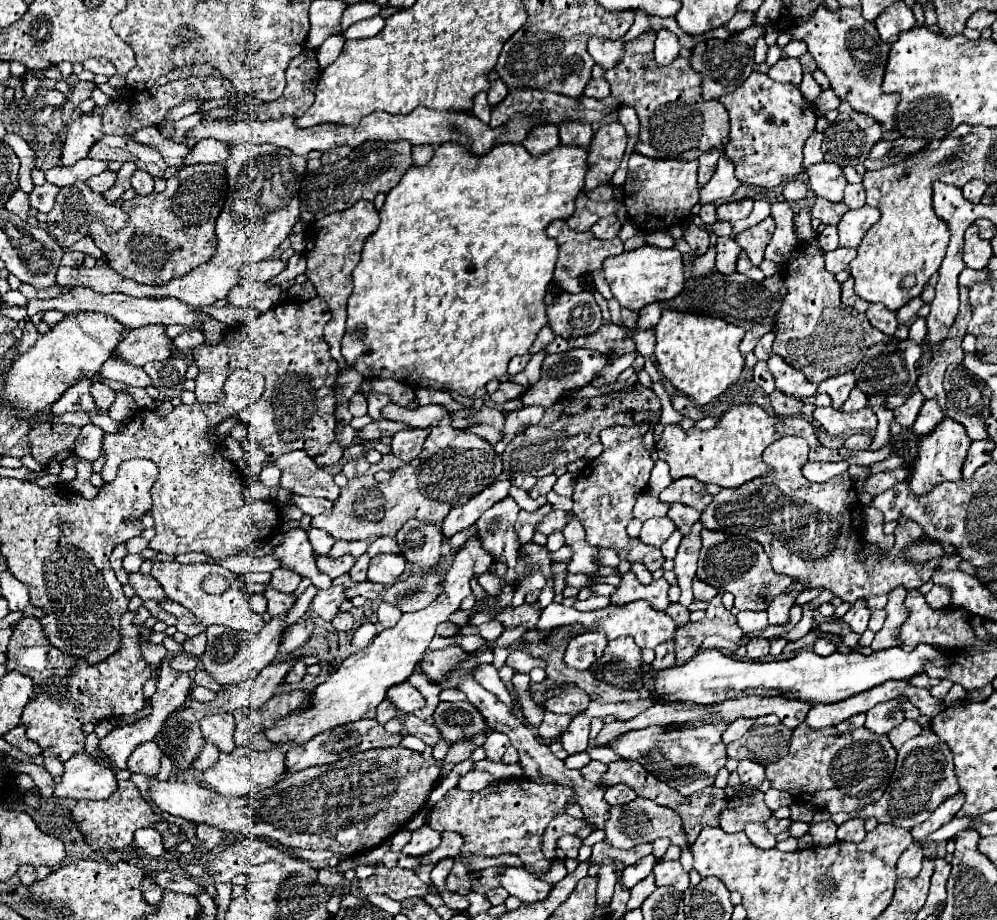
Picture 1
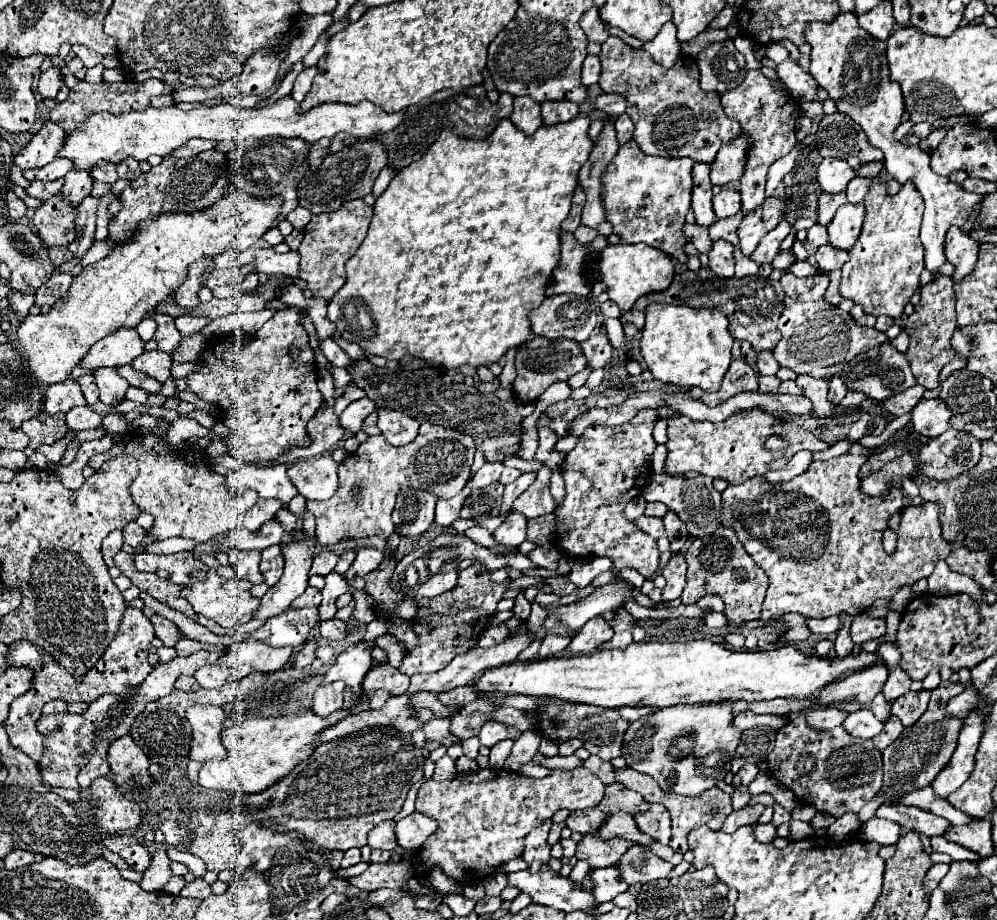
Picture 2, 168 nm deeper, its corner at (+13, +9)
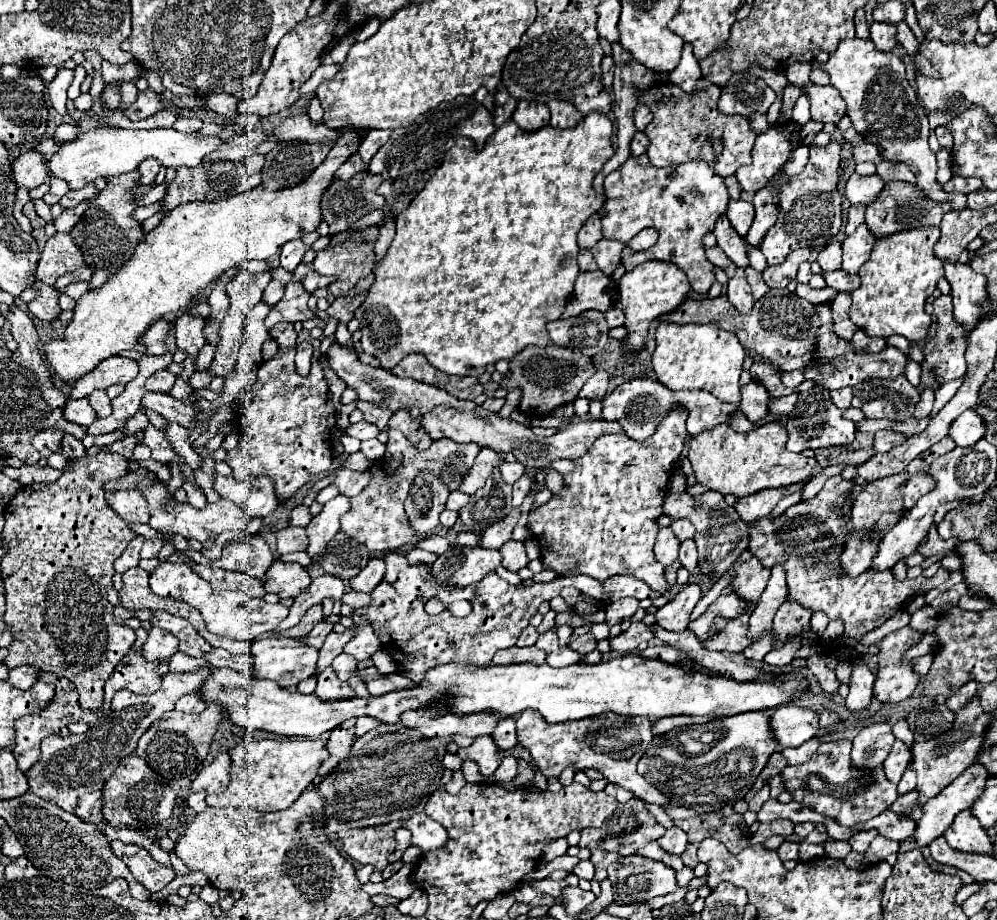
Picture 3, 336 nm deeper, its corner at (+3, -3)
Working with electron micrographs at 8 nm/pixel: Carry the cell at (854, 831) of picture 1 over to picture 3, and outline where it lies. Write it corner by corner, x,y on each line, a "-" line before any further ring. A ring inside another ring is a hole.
861,830
861,832
855,832
847,842
855,852
863,854
875,836
877,836
877,830

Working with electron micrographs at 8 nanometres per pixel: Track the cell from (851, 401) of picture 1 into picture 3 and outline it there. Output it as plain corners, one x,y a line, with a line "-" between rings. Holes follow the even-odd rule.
841,388
831,392
831,400
839,406
839,410
847,410
851,406
851,388

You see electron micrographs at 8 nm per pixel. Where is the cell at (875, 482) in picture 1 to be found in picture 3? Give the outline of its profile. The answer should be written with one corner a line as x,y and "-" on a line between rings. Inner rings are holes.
915,474
915,478
909,478
905,486
901,486
901,500
903,508
913,508
921,496
925,496
929,490
933,490
933,478
929,474

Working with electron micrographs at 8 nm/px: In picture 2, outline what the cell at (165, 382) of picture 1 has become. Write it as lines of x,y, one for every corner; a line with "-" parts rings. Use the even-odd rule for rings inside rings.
159,350
143,352
141,356
137,356
137,358
133,360
133,368
135,368
135,370
153,376
153,378
157,378
159,382
165,382
167,378
171,378
171,364
173,364
171,354
159,352

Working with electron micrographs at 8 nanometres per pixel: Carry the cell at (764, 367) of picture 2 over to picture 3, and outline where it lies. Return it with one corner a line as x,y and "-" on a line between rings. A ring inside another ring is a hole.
801,370
783,373
781,376
782,383
786,387
796,388
804,381
804,376

